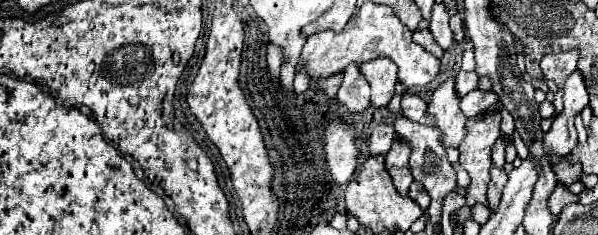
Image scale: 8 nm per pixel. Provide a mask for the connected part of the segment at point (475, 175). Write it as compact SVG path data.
M478 113L468 121L466 137L460 141L460 165L470 175L470 187L466 195L466 203L472 207L476 203L486 201L486 187L490 183L490 149L494 141L500 137L500 113Z

